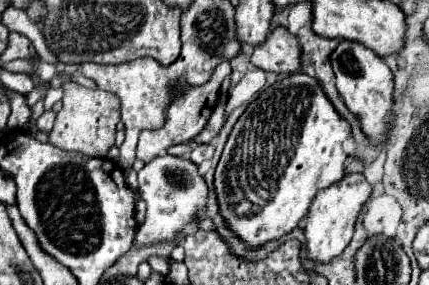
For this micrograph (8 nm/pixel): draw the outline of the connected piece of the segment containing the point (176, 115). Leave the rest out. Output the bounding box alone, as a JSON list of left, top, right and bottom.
[137,61,231,161]

